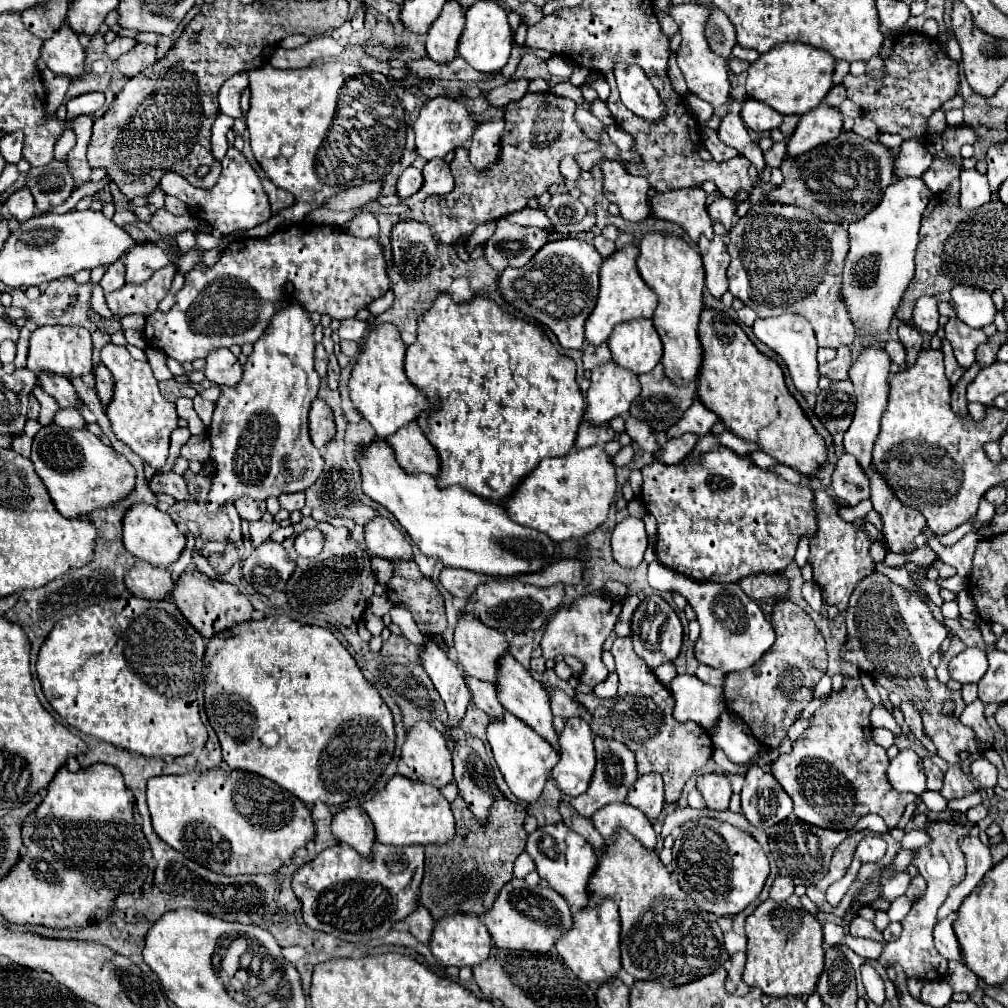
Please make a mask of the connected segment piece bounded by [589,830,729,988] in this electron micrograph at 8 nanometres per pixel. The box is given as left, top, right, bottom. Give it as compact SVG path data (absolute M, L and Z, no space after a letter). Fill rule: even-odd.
M619 832L611 844L601 854L599 866L589 880L589 898L597 906L603 900L615 900L621 914L621 962L623 970L633 974L639 980L661 982L667 988L677 988L681 984L689 984L701 976L723 968L729 960L729 954L723 946L723 932L717 924L717 916L697 908L693 900L681 892L679 884L671 878L663 862L655 852L645 850L639 840L635 840L629 832Z

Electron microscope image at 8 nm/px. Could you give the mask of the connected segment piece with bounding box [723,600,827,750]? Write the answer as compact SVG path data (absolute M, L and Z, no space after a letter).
M779 600L773 608L771 624L777 634L773 648L755 664L755 672L727 674L723 692L729 712L739 714L763 746L777 750L791 724L813 700L813 690L827 670L827 650L823 634L811 616L793 602Z

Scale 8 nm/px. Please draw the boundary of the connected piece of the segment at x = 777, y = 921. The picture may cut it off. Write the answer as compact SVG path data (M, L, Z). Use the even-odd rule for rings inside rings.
M791 896L783 902L767 900L763 902L745 922L745 932L747 932L747 962L745 962L745 972L743 980L751 988L763 990L767 996L801 996L807 998L815 992L817 980L823 972L825 966L825 952L823 952L823 926L815 916L811 916L799 902L799 896Z

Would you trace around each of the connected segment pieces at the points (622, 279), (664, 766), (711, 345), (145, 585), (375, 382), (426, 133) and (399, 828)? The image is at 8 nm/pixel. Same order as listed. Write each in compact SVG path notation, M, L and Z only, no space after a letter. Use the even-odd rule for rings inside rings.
M625 244L623 248L613 252L613 258L603 260L601 270L599 270L599 278L601 278L599 300L585 324L587 342L599 346L601 342L605 342L611 336L611 332L617 324L653 316L653 312L657 308L657 294L641 280L641 274L637 272L637 256L639 256L637 244Z
M615 638L611 654L617 662L619 690L613 698L599 698L595 694L577 694L577 702L587 706L591 714L591 730L597 736L611 736L623 742L637 756L639 774L659 772L665 782L665 800L677 802L685 782L711 758L713 742L709 734L693 722L673 720L673 696L663 686L651 668L635 656L631 638Z
M705 308L701 312L699 338L703 346L703 364L697 384L699 400L719 414L721 422L735 436L755 442L759 450L773 456L779 464L803 476L815 476L817 470L827 464L827 446L787 390L781 366L761 354L727 312Z
M137 560L133 570L125 576L125 586L137 598L145 600L169 600L175 580L165 568L155 568L147 562Z
M379 324L365 336L363 346L357 354L357 362L351 370L351 378L349 378L351 402L355 410L365 420L371 422L379 438L387 438L395 434L399 428L407 426L427 408L427 398L405 376L405 370L403 370L405 350L407 346L401 340L397 326Z
M431 98L425 102L419 118L413 124L413 132L417 136L417 154L423 160L445 158L447 152L463 146L463 142L471 138L475 128L477 128L477 122L471 118L469 110L463 104L459 104L453 98Z
M393 776L385 790L373 796L371 802L363 804L365 812L375 824L377 842L391 846L441 846L455 836L455 818L451 804L445 800L441 790L429 784L413 782L405 776Z

